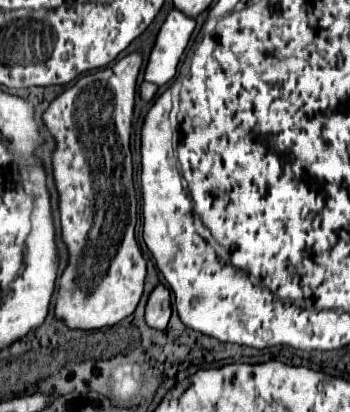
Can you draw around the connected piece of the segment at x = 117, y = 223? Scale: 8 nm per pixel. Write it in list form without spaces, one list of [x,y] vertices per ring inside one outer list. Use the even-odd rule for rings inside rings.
[[[131,52],[115,62],[115,66],[93,70],[81,76],[71,88],[63,90],[41,116],[45,128],[55,138],[55,150],[51,154],[53,178],[59,194],[61,238],[69,252],[69,264],[59,280],[53,316],[69,330],[97,330],[117,324],[135,312],[145,290],[147,266],[135,240],[137,192],[133,184],[133,160],[129,148],[135,88],[141,66],[143,54]]]

